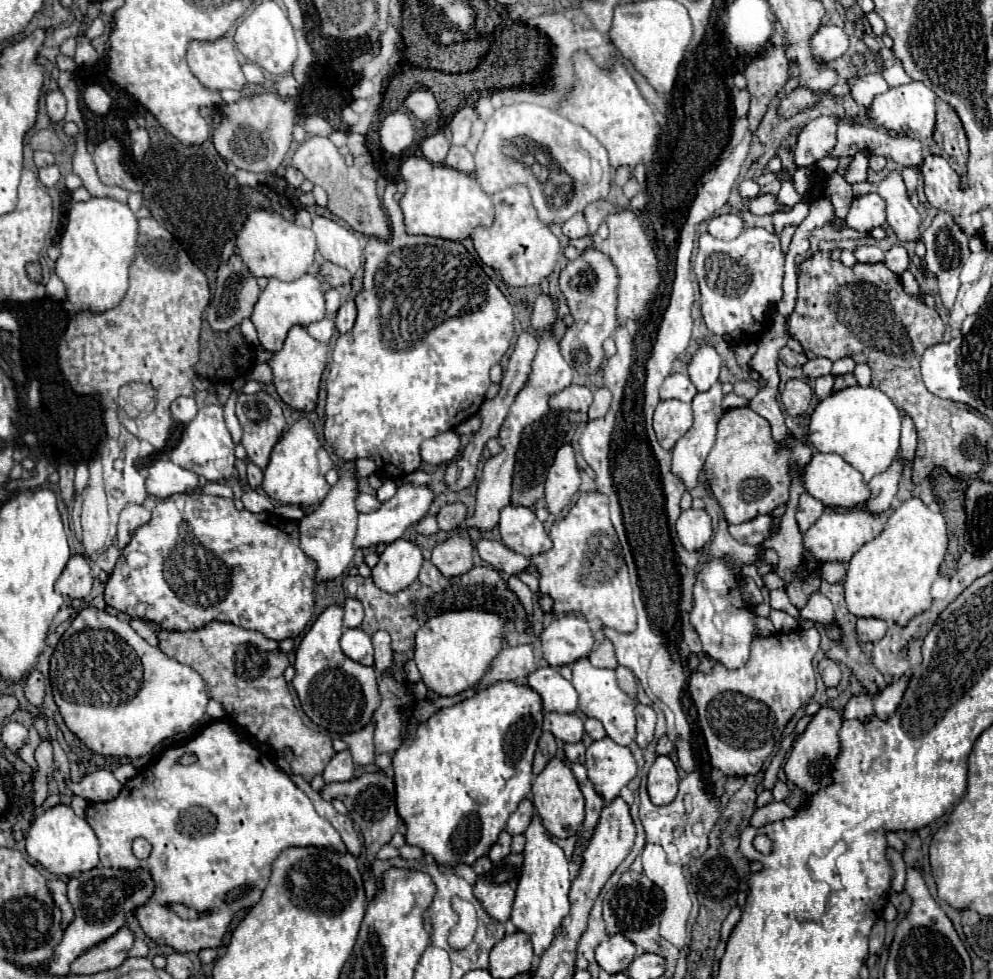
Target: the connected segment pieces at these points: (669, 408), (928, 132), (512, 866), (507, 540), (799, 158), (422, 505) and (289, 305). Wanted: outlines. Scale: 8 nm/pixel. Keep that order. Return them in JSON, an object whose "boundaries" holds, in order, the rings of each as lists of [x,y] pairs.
{"boundaries":[[[[659,401],[655,409],[653,429],[663,449],[673,449],[673,445],[689,431],[693,423],[691,405],[683,401]]],[[[919,81],[893,87],[887,93],[881,93],[873,99],[873,103],[865,109],[865,117],[885,131],[893,131],[899,135],[925,141],[933,135],[935,129],[935,93]]],[[[507,855],[491,871],[477,877],[473,895],[479,899],[483,909],[499,923],[507,923],[511,905],[517,889],[517,877],[521,875],[523,855]]],[[[505,507],[501,511],[499,529],[503,543],[513,551],[549,551],[553,545],[531,509]]],[[[821,115],[809,121],[797,135],[797,143],[793,149],[795,167],[813,165],[821,157],[827,157],[837,143],[837,125],[839,121],[855,123],[849,115]]],[[[403,483],[401,487],[397,487],[395,497],[389,499],[387,503],[383,503],[377,511],[373,511],[373,513],[359,513],[355,547],[371,547],[371,545],[379,545],[379,543],[393,543],[395,539],[403,537],[407,527],[419,523],[427,515],[433,499],[435,499],[435,493],[433,493],[433,489],[429,485]]],[[[307,273],[301,279],[291,281],[291,283],[285,283],[279,279],[269,279],[267,287],[259,295],[251,321],[259,333],[259,343],[265,349],[277,353],[287,337],[287,331],[293,325],[309,325],[313,321],[319,321],[323,315],[325,315],[325,301],[323,301],[323,291],[319,287],[319,279],[311,273]]]]}

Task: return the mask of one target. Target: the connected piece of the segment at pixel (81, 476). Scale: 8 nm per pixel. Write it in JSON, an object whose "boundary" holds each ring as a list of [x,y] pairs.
{"boundary":[[[81,463],[75,469],[75,493],[81,493],[87,487],[87,481],[89,481],[89,471],[87,471],[87,465]]]}

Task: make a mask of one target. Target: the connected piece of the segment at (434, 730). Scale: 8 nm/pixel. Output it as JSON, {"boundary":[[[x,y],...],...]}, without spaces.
{"boundary":[[[499,681],[479,689],[473,697],[441,709],[419,723],[417,733],[403,741],[393,755],[397,809],[407,825],[407,843],[421,847],[443,867],[453,863],[473,865],[483,853],[487,855],[497,835],[505,829],[509,815],[531,791],[531,765],[541,737],[541,723],[543,707],[539,693],[515,681]]]}

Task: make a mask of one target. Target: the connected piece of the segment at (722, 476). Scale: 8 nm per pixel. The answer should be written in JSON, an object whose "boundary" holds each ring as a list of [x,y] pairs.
{"boundary":[[[749,407],[729,409],[717,431],[717,441],[709,453],[709,465],[705,459],[703,473],[709,477],[711,491],[721,505],[727,523],[745,523],[761,513],[771,513],[777,505],[785,505],[789,499],[791,477],[787,467],[797,463],[803,467],[811,457],[811,449],[799,443],[795,437],[789,437],[783,443],[783,449],[777,451],[777,445],[771,437],[769,423]]]}

